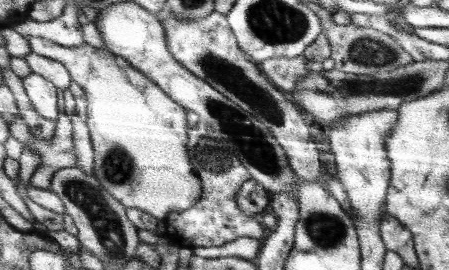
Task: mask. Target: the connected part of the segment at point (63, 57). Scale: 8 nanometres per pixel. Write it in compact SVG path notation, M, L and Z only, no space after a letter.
M31 36L29 41L31 42L31 47L34 52L37 52L41 56L63 62L73 74L75 82L78 82L78 84L86 90L89 98L88 125L90 126L93 144L95 146L95 175L102 181L102 186L104 186L108 192L116 197L117 200L120 200L126 207L145 211L146 213L157 217L160 221L165 221L167 216L170 216L170 214L174 212L183 212L196 205L196 202L198 202L200 196L202 196L202 192L204 192L204 188L192 164L190 164L188 142L186 141L186 132L189 132L188 128L186 128L186 110L184 110L180 104L177 104L177 102L174 101L172 97L168 96L162 88L158 87L158 84L154 83L154 80L132 66L130 61L124 59L122 56L116 55L115 52L112 52L108 48L101 49L100 47L88 43L80 46L66 46L58 44L46 37L37 36Z

